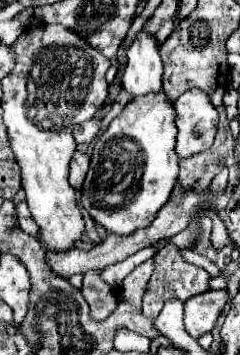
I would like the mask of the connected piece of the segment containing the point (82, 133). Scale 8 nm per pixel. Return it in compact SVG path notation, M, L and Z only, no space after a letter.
M98 110L98 114L94 116L94 118L90 118L88 122L84 122L84 124L78 124L76 128L74 128L74 140L80 144L80 142L92 142L94 140L94 136L98 134L98 130L100 130L100 120L104 118L104 112L102 110Z

